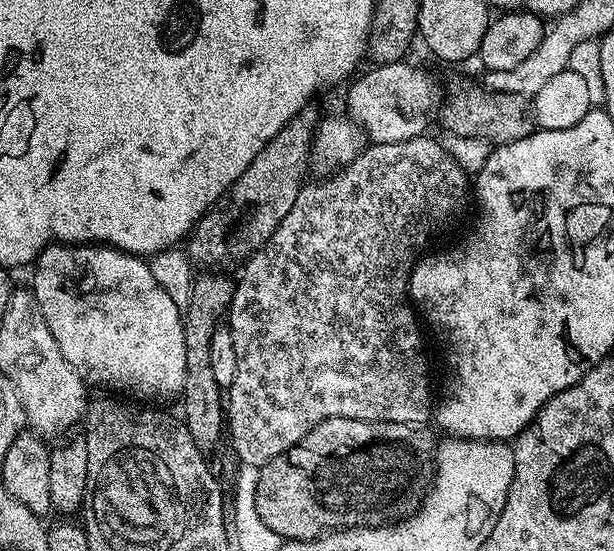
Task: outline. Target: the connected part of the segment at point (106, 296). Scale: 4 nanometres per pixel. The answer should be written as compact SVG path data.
M52 242L32 265L32 291L60 354L70 363L87 385L111 388L111 393L138 402L170 400L184 386L184 330L180 305L168 298L168 290L152 278L149 263L121 248L101 244L63 244Z

